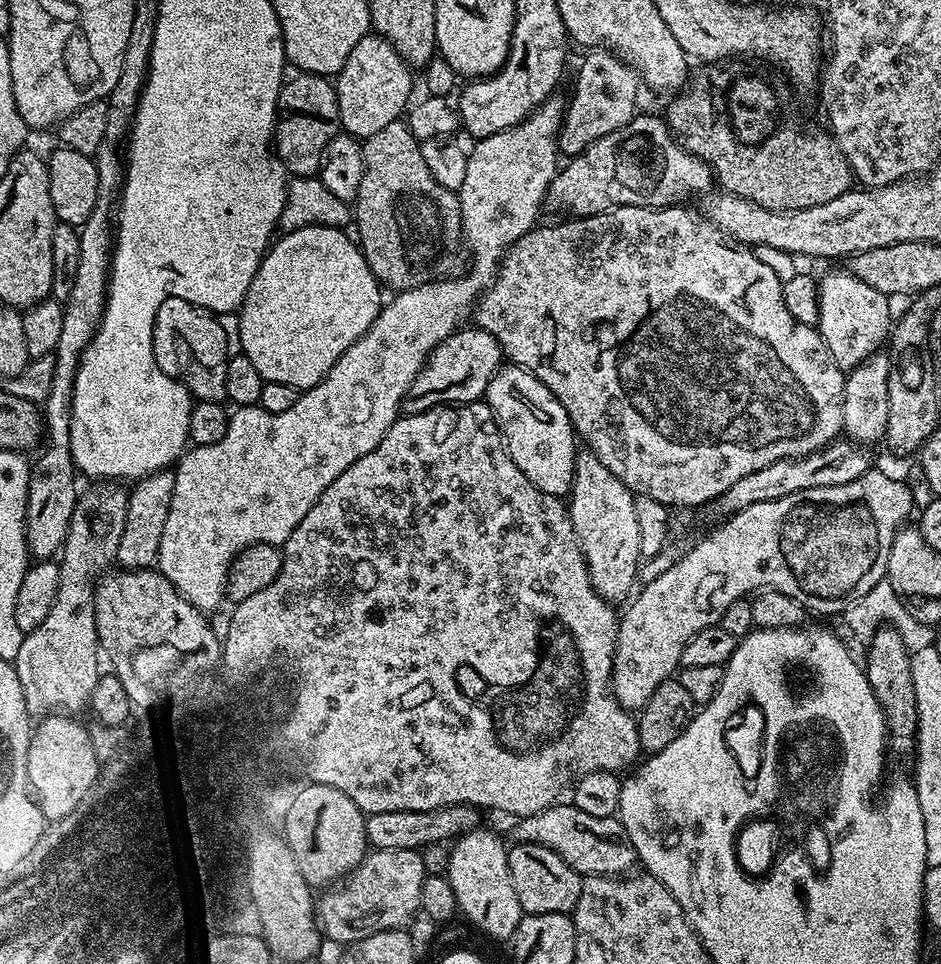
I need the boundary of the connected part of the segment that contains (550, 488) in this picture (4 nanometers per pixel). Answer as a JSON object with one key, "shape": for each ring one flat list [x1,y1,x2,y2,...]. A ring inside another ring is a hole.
{"shape":[[501,366,490,378,486,402,496,415,510,458,545,496,567,497,574,479,574,429,562,402,526,368]]}

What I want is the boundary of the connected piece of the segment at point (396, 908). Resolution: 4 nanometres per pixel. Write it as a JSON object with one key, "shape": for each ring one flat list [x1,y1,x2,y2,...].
{"shape":[[377,848,369,851,364,861,357,868,349,872,343,880,335,886,328,886,319,893,316,905,316,918,320,931,328,936,339,946,356,943,361,936,378,934,379,932,394,932,407,929,408,923,415,918,416,912,421,911,420,899,422,898,422,882,425,878,424,856,415,848,410,850,386,850]]}

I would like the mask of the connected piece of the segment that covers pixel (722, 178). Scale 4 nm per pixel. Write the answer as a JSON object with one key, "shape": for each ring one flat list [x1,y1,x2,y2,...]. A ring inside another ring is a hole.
{"shape":[[712,62,697,67,700,69,691,73,686,90,669,99,672,101,668,104,666,123,678,143,712,167,715,183,719,187,721,184,725,193,741,196,771,212,793,212,822,206,849,191,854,184,852,167,846,162,846,154,842,154,831,131,808,128,792,97,793,89,783,79,771,84,762,73,744,64,747,63]]}

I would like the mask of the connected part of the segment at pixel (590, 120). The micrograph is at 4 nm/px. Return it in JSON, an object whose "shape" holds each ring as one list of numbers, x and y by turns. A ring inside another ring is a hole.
{"shape":[[592,50,587,55,576,72,572,101,567,101,564,122,560,126,558,148,568,158,582,154,586,146,598,142,598,138,614,134,614,130,626,126,638,112,636,95,642,89,642,81,636,69,625,64,614,52]]}

